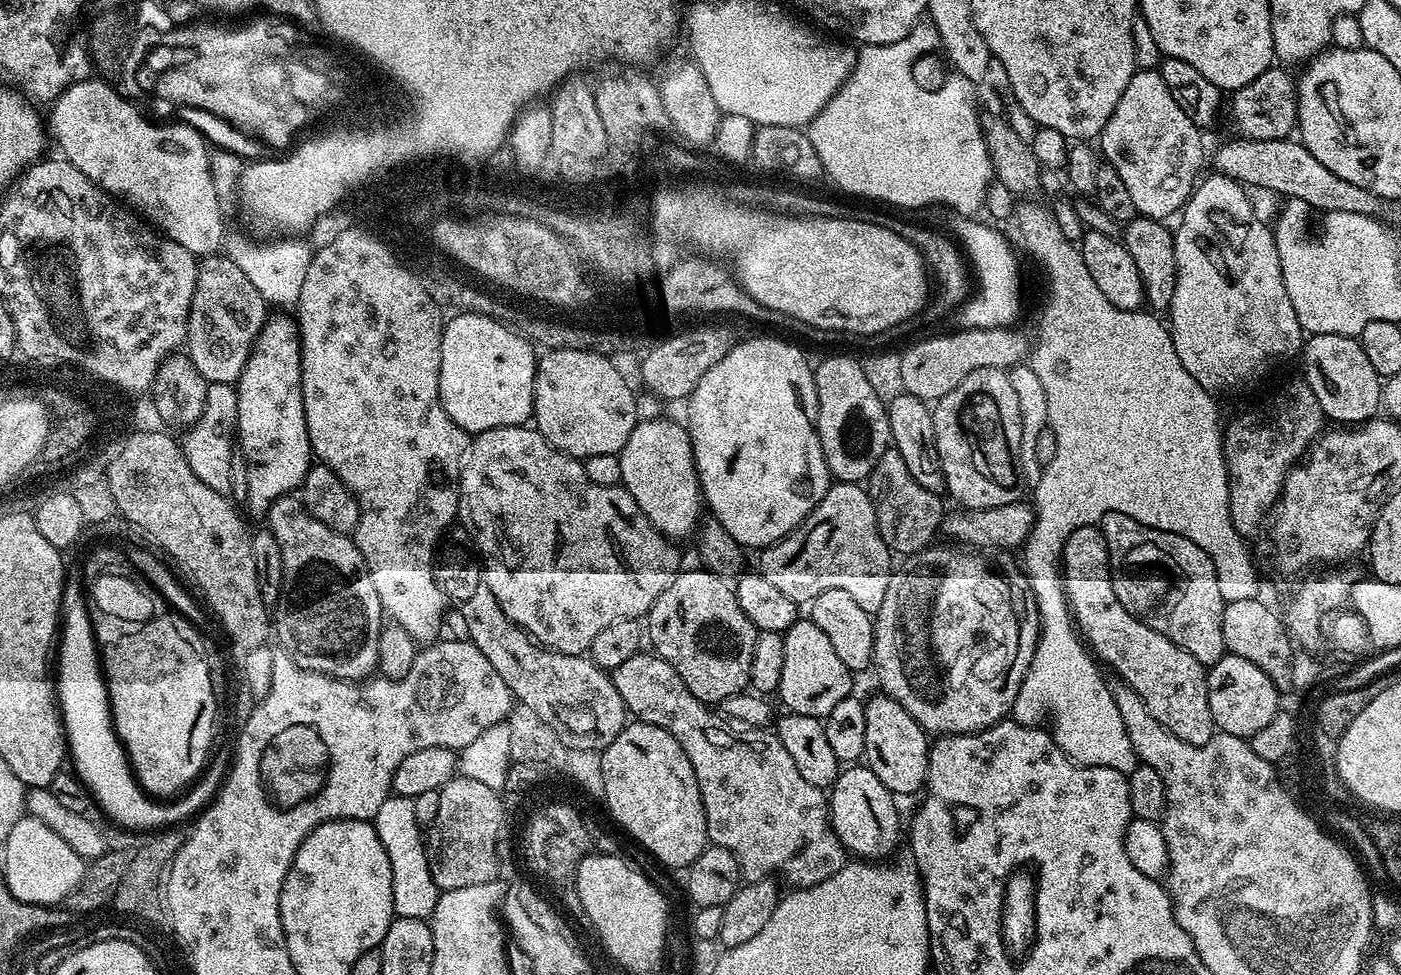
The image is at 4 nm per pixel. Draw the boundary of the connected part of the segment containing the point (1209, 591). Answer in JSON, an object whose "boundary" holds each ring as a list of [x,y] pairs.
{"boundary":[[[1105,512],[1098,527],[1108,547],[1108,571],[1118,602],[1150,630],[1158,630],[1174,646],[1182,646],[1198,663],[1217,664],[1226,654],[1222,636],[1226,602],[1206,550],[1182,534],[1151,528],[1121,512]]]}

